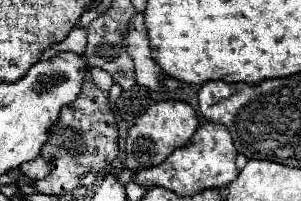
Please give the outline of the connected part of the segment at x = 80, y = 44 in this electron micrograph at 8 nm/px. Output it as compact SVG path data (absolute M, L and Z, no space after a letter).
M75 26L68 36L61 43L48 48L41 56L41 60L48 60L56 55L58 52L73 51L82 54L87 45L87 30Z

